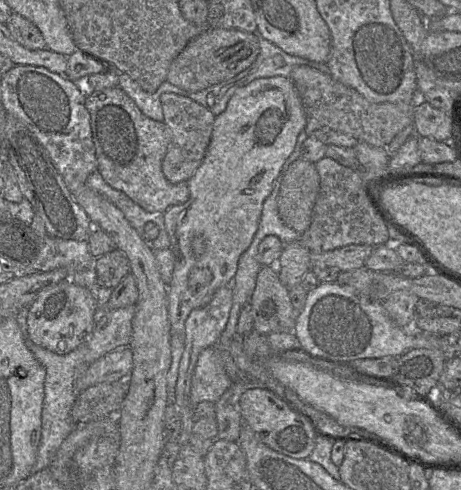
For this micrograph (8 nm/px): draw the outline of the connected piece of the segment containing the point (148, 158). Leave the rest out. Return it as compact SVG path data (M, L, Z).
M119 87L102 90L85 90L85 107L90 115L92 139L95 146L97 171L112 188L125 193L133 202L148 212L165 212L169 207L189 199L187 181L170 183L164 176L161 164L171 142L171 131L161 121L145 116L135 102Z

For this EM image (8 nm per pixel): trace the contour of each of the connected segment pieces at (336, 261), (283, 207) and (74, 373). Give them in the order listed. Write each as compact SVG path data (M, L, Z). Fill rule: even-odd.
M347 245L323 253L310 252L312 265L326 265L336 268L340 272L348 272L365 266L366 259L373 248L370 245Z
M299 158L289 165L280 185L277 208L283 223L299 235L311 224L319 188L315 163Z
M23 307L17 314L16 320L22 332L26 347L35 356L37 361L45 368L44 400L41 413L41 440L38 446L36 462L32 468L32 474L48 468L56 456L62 442L75 428L71 418L71 409L79 393L75 389L75 381L89 366L82 356L82 344L65 355L59 355L42 348L32 342L28 334L27 315L29 307Z

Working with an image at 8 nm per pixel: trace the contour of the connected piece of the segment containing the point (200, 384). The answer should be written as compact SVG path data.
M209 347L204 349L198 357L191 380L189 398L193 409L202 401L216 403L231 385L232 382L226 374L224 361L218 348Z

